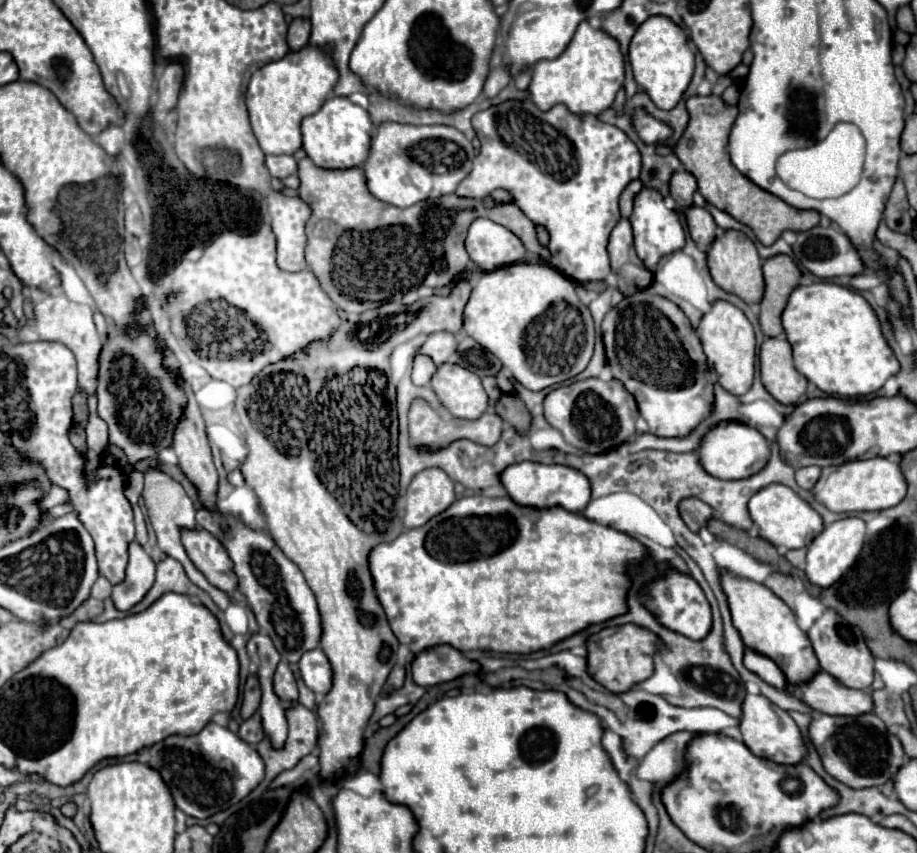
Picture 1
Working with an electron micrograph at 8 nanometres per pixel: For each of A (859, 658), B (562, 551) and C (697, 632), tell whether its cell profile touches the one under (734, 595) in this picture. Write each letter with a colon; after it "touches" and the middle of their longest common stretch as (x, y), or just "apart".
A: touches (813, 650)
B: apart
C: apart

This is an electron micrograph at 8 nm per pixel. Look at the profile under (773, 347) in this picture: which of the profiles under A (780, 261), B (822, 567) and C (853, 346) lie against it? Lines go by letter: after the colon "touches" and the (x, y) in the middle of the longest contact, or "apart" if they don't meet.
A: touches (775, 336)
B: apart
C: touches (793, 361)

